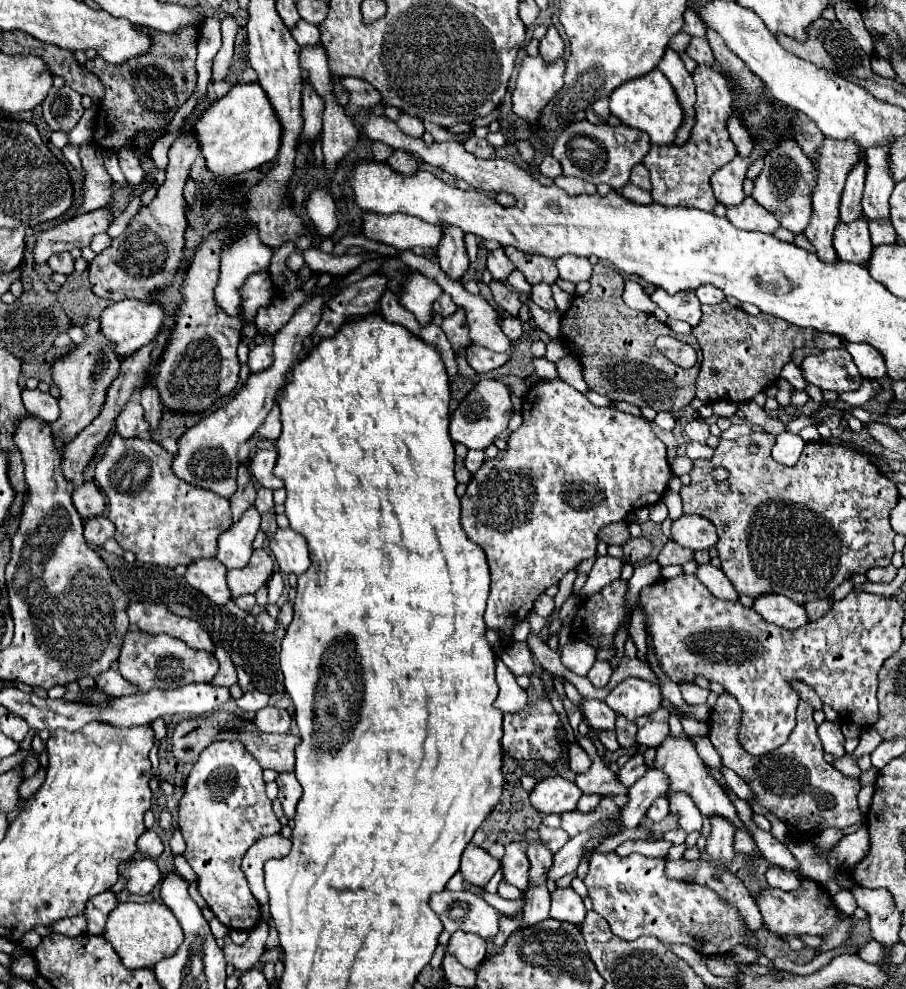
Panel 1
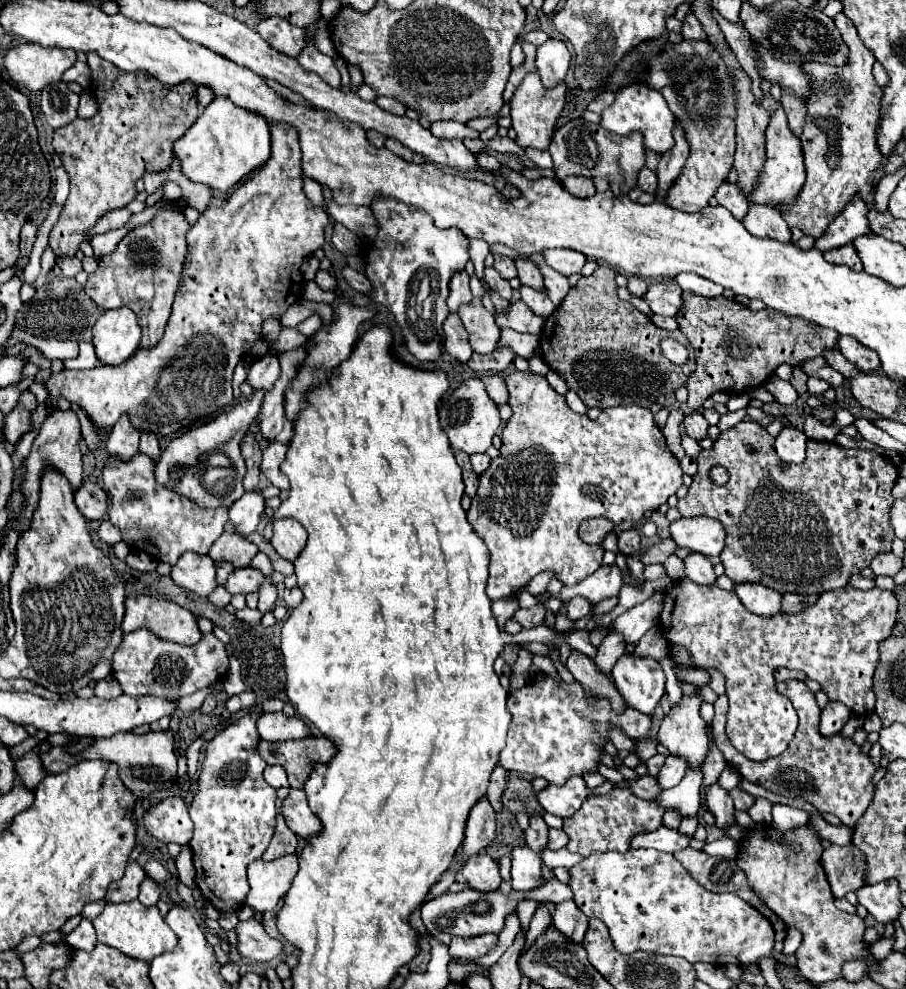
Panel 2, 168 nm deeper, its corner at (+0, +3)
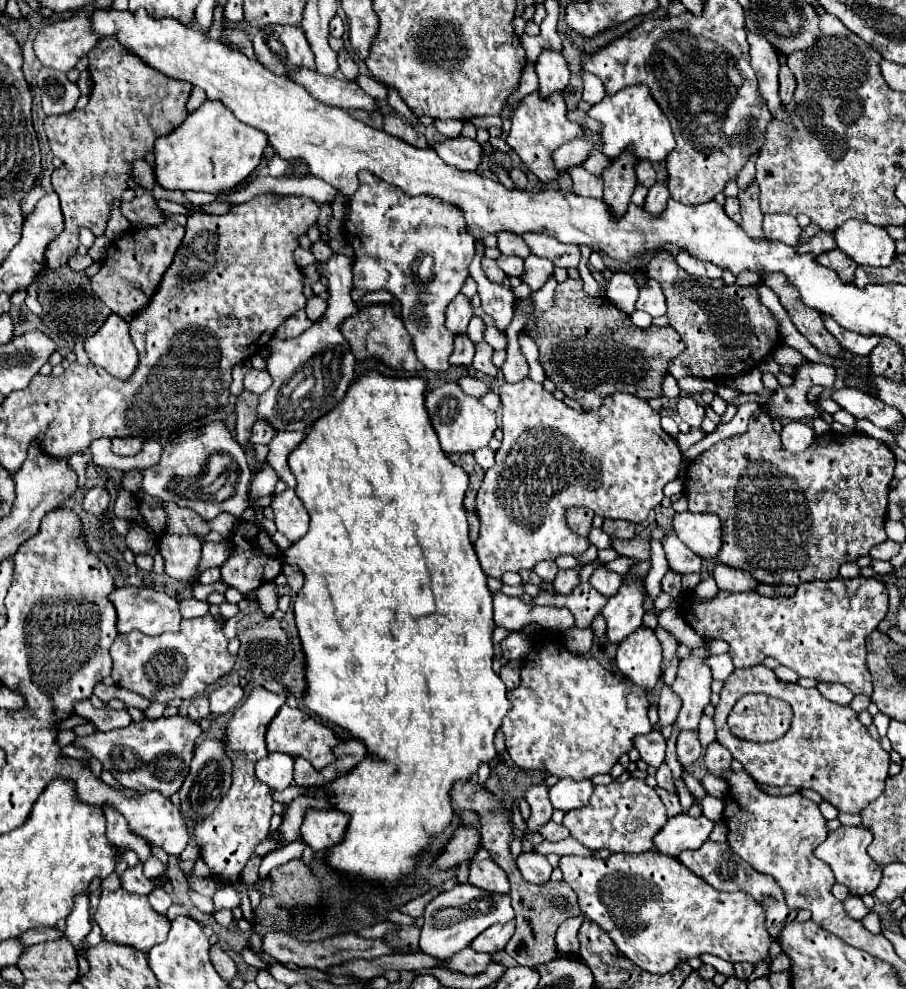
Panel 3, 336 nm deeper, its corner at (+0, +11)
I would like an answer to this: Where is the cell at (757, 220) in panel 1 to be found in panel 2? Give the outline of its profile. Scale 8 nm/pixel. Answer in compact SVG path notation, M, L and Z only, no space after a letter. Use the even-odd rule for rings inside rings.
M751 205L741 221L745 229L757 237L773 237L777 241L791 241L791 233L781 213L767 205Z

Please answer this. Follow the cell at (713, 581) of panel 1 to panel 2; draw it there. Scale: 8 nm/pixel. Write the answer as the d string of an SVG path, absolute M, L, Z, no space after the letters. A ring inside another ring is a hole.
M691 553L685 559L685 575L699 585L713 585L717 581L711 561L705 555L697 555L697 553Z

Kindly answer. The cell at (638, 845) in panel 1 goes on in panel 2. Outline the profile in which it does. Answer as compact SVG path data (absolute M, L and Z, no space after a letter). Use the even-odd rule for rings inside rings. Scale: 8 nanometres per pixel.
M661 825L661 829L657 831L651 831L651 833L641 833L641 835L635 835L633 841L631 841L631 847L633 849L641 849L641 847L651 847L651 849L657 849L657 851L665 851L665 853L675 853L675 851L681 851L689 845L689 837L687 835L681 835L679 831L673 831L673 829L667 829Z

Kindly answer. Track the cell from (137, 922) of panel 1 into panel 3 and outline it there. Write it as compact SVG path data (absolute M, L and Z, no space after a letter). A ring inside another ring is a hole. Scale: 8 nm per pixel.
M125 889L103 891L93 919L101 927L105 941L129 945L129 947L135 947L139 951L149 951L153 945L163 943L167 933L169 933L169 927L171 927L171 923L165 915L159 915L157 911L153 911L153 907L149 905L149 899L145 895L129 893Z

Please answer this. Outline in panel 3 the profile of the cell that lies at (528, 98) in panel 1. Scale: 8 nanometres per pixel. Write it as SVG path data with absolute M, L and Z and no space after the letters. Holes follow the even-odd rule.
M535 91L527 95L521 107L515 111L513 125L507 135L507 143L511 145L511 149L515 149L515 153L529 167L529 171L539 177L541 183L551 183L551 181L557 181L561 175L561 171L555 169L553 165L553 157L551 157L553 151L559 149L563 143L573 141L581 135L583 135L583 129L579 125L573 125L567 119L567 107L561 93L553 93L549 99L541 99Z

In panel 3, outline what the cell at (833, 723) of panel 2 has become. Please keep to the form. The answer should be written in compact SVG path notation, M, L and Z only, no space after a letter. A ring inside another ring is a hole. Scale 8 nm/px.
M817 683L817 689L819 689L819 693L823 695L823 697L827 697L829 701L833 701L833 703L841 703L841 705L847 705L847 703L851 703L851 699L853 699L853 693L847 689L847 687L843 687L843 685L839 685L839 683Z

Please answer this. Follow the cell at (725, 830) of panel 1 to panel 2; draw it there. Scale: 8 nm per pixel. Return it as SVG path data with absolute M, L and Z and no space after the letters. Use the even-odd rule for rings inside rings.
M717 783L711 785L707 789L707 797L705 797L705 803L707 803L707 809L713 813L715 817L715 827L717 829L729 829L733 827L737 821L735 821L735 807L733 807L733 801L731 797L727 795L725 789L721 789Z

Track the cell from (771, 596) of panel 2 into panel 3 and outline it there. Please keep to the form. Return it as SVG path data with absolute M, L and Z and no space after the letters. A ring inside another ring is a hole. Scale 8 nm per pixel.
M717 563L713 569L713 579L721 591L727 593L743 593L743 591L755 591L757 581L751 573L727 567L723 563Z

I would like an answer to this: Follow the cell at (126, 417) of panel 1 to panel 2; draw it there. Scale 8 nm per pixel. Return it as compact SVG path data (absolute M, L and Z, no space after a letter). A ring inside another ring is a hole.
M121 415L119 421L113 425L109 439L107 439L107 451L109 455L131 459L133 453L137 453L139 449L139 431L133 429L133 425L129 425L129 417Z

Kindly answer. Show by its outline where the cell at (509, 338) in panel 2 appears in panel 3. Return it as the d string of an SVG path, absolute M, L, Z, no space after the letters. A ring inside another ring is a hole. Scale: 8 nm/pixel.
M489 325L489 327L485 327L485 337L483 337L493 349L505 349L507 347L507 337L505 337L505 333L501 333L501 331L497 331L493 325Z

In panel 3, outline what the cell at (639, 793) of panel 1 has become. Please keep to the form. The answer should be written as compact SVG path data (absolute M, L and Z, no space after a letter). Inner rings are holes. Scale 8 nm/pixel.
M681 731L677 737L677 757L681 761L683 767L689 767L691 763L695 763L703 753L701 741L699 741L699 731Z

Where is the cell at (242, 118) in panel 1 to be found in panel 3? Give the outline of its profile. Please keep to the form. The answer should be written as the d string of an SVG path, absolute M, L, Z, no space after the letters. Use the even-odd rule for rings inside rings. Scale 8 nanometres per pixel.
M205 101L173 133L157 139L153 169L155 181L169 191L227 193L247 179L261 163L265 147L265 133L237 121L221 101Z

